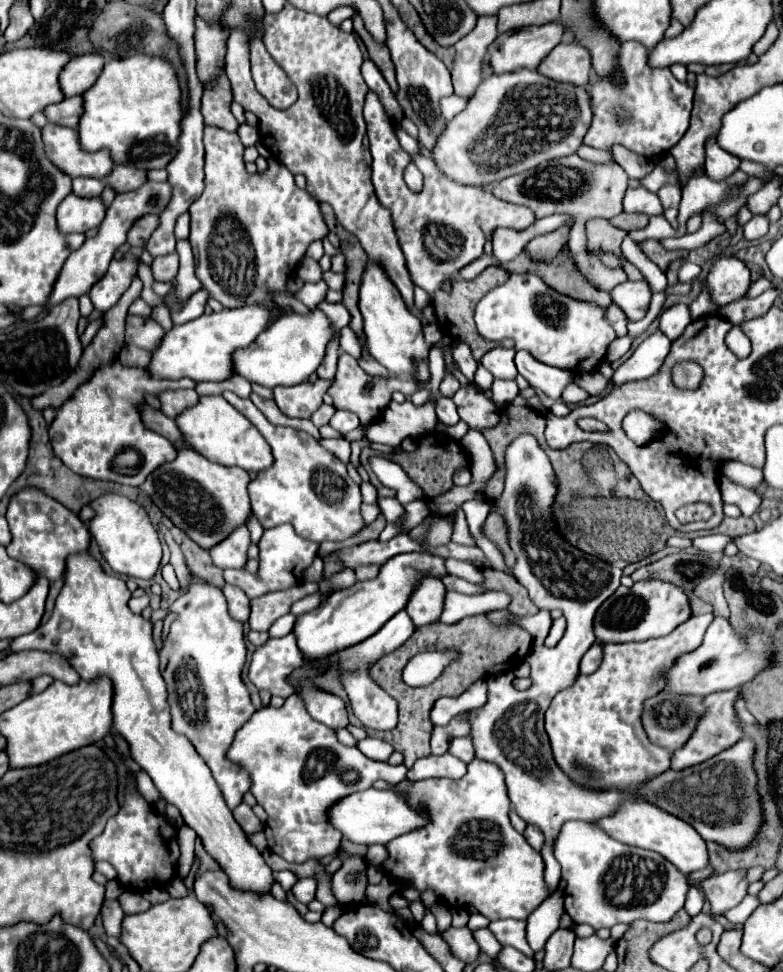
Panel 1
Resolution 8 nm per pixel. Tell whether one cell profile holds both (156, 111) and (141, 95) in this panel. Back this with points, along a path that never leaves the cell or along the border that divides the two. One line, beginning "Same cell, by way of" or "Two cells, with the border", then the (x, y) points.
Same cell, by way of (147, 104)

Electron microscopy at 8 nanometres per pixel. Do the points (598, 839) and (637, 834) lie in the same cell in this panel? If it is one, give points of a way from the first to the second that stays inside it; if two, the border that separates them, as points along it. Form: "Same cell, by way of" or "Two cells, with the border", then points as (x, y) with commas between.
Two cells, with the border (597, 823), (598, 826), (604, 829), (604, 832), (608, 833), (608, 836), (615, 838), (618, 842), (628, 844), (628, 846), (653, 850), (668, 860)

